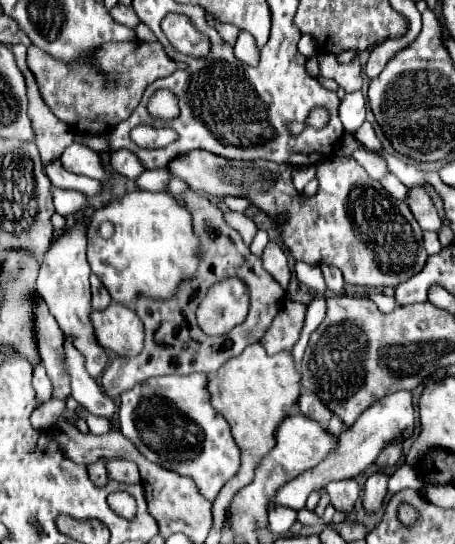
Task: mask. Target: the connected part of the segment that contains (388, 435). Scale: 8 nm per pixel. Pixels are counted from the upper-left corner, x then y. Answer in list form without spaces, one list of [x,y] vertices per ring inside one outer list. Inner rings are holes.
[[[402,389],[402,391],[382,397],[378,403],[368,407],[350,429],[346,429],[338,435],[338,447],[334,451],[330,451],[330,455],[326,455],[324,461],[320,461],[314,469],[308,469],[302,475],[298,475],[296,479],[292,479],[290,483],[286,483],[286,487],[282,487],[282,491],[278,491],[278,495],[272,503],[302,509],[312,491],[326,487],[326,483],[330,483],[330,481],[360,475],[372,461],[376,461],[380,449],[384,449],[390,443],[398,443],[398,441],[406,439],[410,435],[412,427],[414,427],[412,393]]]

